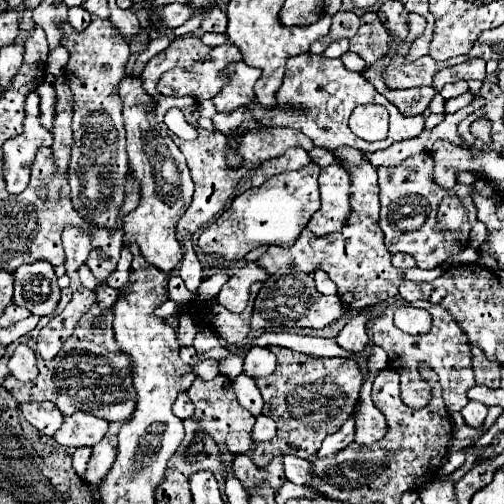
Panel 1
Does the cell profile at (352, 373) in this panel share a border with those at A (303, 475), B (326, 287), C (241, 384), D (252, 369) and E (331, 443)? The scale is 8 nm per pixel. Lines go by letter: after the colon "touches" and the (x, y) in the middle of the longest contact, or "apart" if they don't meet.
A: touches (297, 455)
B: apart
C: touches (260, 395)
D: touches (275, 364)
E: touches (334, 432)

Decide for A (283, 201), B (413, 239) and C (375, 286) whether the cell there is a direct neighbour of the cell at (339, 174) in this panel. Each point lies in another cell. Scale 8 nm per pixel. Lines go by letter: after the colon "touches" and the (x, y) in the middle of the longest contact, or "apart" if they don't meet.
A: touches (319, 198)
B: apart
C: touches (349, 208)

